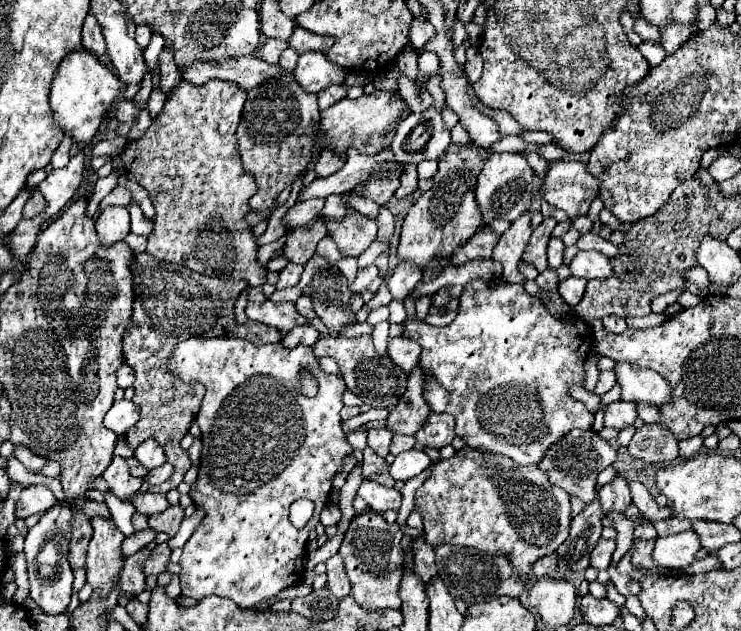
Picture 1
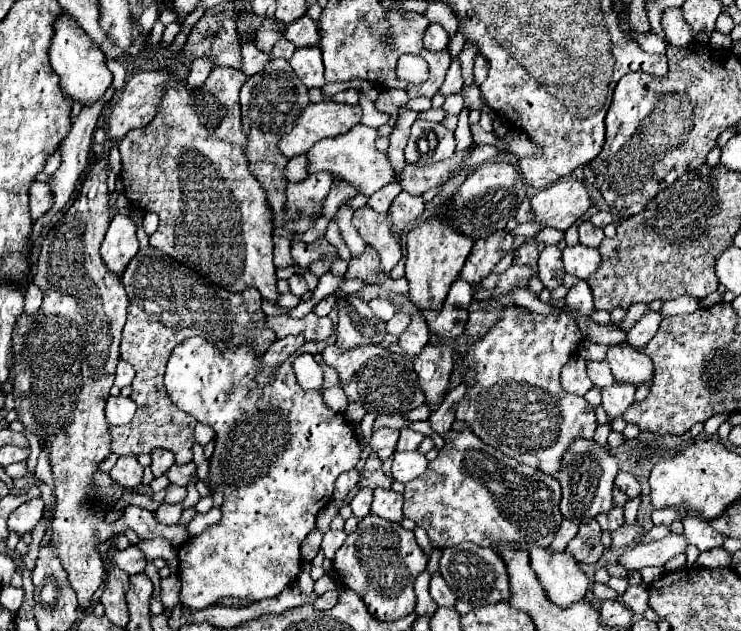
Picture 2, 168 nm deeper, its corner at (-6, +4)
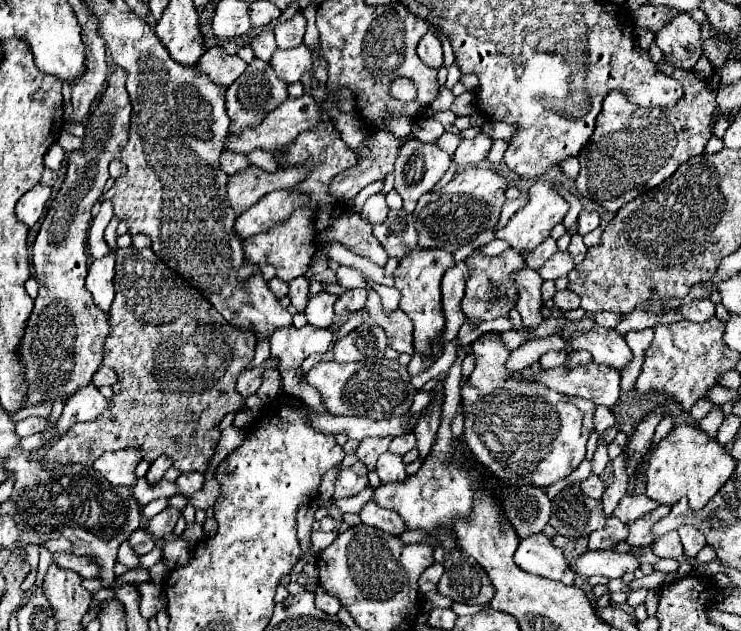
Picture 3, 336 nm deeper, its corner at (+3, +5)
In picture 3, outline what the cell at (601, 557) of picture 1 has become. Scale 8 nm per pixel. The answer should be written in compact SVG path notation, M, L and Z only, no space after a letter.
M660 505L656 511L646 513L644 517L640 517L636 523L630 523L630 535L628 535L628 545L636 545L636 547L648 547L656 541L656 537L652 535L652 527L656 521L660 521L662 517L666 517L670 513L670 505Z

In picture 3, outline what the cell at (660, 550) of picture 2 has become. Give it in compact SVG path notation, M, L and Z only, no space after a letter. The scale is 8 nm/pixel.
M612 549L612 551L586 551L582 557L578 557L568 565L576 575L582 575L582 577L602 575L612 579L638 569L640 561L630 553L618 553L616 549Z

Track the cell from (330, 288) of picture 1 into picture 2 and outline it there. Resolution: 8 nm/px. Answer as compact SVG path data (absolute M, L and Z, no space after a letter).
M337 296L337 346L339 348L355 348L361 344L381 344L385 332L385 322L377 318L369 304L361 298Z

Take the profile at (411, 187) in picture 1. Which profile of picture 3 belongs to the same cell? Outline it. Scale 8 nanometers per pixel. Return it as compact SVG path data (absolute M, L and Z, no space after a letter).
M404 209L390 211L384 223L374 225L374 237L386 249L388 257L394 257L398 261L404 259L404 255L410 251L420 249L412 215L408 215Z

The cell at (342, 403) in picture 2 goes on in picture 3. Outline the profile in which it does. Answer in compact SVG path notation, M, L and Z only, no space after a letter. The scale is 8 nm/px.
M304 325L300 329L296 327L284 327L284 329L276 329L270 337L270 347L272 347L272 359L278 359L278 373L282 377L283 391L286 395L292 395L292 397L298 397L302 399L306 405L310 405L312 409L316 411L326 411L324 405L322 405L322 399L320 399L320 393L310 387L304 379L304 373L302 373L302 362L312 353L326 353L332 345L332 339L334 339L334 333L330 329L322 329L322 327L314 327L314 325Z

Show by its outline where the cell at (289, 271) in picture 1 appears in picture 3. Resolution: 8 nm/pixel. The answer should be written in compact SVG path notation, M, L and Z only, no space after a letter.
M296 277L290 281L288 297L292 299L292 305L298 309L298 313L304 313L304 307L308 303L308 287L310 287L310 281L306 277Z

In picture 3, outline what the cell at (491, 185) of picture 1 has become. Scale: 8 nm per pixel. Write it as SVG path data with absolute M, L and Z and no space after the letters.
M466 167L460 169L450 183L446 183L438 191L430 191L420 197L414 215L414 227L418 231L418 245L422 249L446 249L454 253L456 249L464 247L466 243L474 241L480 233L496 229L500 209L504 205L504 191L508 183L502 175L480 169L480 167Z

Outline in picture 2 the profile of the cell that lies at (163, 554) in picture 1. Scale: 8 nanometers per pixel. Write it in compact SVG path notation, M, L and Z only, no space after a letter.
M129 546L127 550L119 550L113 556L113 566L125 570L127 574L137 574L143 572L147 566L147 558L143 556L139 546Z

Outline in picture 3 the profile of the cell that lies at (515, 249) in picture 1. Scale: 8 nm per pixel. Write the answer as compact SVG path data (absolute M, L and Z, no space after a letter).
M530 267L518 271L514 275L516 289L520 293L520 299L516 303L516 309L522 315L522 327L524 329L536 329L542 323L542 297L540 297L540 287L542 287L542 277L532 271Z

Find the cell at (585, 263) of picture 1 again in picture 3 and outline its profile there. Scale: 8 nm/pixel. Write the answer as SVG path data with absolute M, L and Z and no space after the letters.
M558 251L538 269L538 273L546 281L546 279L558 279L562 275L568 275L572 269L574 269L574 261L572 261L570 253L568 251Z

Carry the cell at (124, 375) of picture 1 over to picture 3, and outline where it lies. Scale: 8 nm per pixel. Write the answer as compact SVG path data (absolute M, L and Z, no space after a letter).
M100 365L100 369L94 373L94 377L92 377L92 383L96 385L96 387L102 387L102 385L114 385L118 381L118 377L116 377L116 371L114 369L110 369L110 367L106 367L106 365Z

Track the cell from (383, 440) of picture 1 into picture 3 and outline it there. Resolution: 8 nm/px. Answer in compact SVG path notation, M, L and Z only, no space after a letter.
M368 437L366 441L360 443L360 447L356 449L356 457L358 461L362 461L368 471L374 469L376 465L376 459L388 451L388 445L390 445L392 437Z

